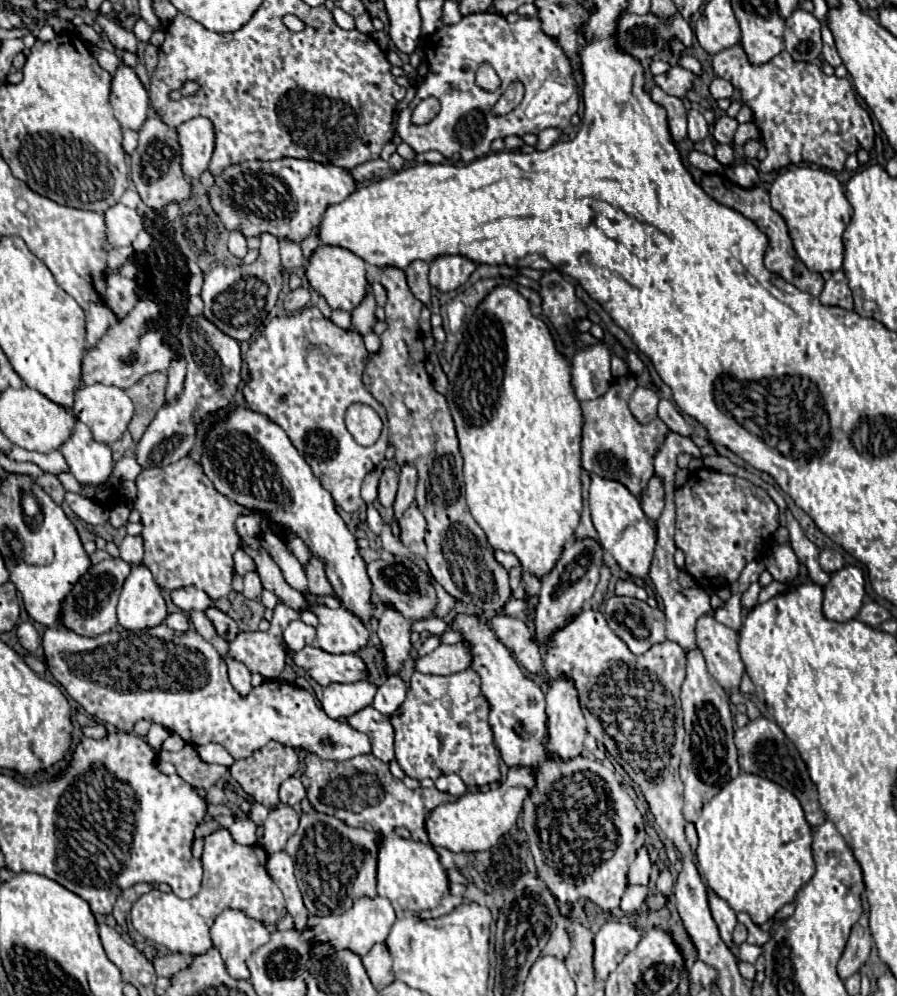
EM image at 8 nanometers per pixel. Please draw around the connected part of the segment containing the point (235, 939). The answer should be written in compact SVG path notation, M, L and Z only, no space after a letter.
M225 910L211 928L213 946L221 952L225 968L235 980L249 980L247 960L269 936L269 930L261 922L249 920L239 910Z

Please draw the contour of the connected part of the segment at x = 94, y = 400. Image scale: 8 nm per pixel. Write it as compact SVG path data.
M91 384L75 392L73 414L91 428L93 440L117 442L133 418L133 402L117 386Z

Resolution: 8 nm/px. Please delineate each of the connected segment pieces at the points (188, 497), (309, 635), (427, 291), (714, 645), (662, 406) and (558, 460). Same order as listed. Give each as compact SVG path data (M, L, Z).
M189 456L177 460L177 464L143 470L135 482L137 498L133 500L133 506L141 514L143 524L143 564L149 566L155 582L163 590L195 586L207 592L211 600L227 596L235 574L233 554L241 548L241 536L237 536L235 520L251 510L241 508L241 504L237 506L219 494L211 480L203 474L201 464Z
M301 620L291 622L291 624L287 626L287 630L285 630L283 636L285 636L285 644L287 644L289 650L293 650L293 652L301 650L301 648L307 646L307 644L315 644L315 628L313 628L313 626L307 626L307 624L301 622Z
M415 260L413 264L409 264L409 268L405 268L405 274L407 274L407 284L409 284L409 290L413 292L413 296L419 302L429 304L429 300L431 300L431 286L427 280L429 264L423 260Z
M705 614L697 620L697 646L707 662L709 674L725 688L737 688L745 672L737 648L737 632Z
M661 398L661 400L659 400L659 406L657 406L657 412L659 412L659 418L661 418L673 432L683 434L683 436L691 436L697 446L705 446L705 444L707 444L707 440L703 440L703 438L699 438L699 436L695 436L695 434L691 432L691 426L683 420L683 416L679 414L679 410L677 410L669 400L663 400L663 398Z
M497 286L475 310L465 334L463 342L459 344L453 360L451 360L451 372L449 372L449 388L447 388L447 404L453 414L457 438L459 438L459 450L463 456L463 478L465 478L465 498L467 506L477 520L477 524L483 528L489 544L493 550L503 550L503 552L513 552L525 574L543 578L553 570L557 564L563 546L575 538L575 528L579 524L581 516L581 432L583 432L583 416L579 408L579 400L575 398L573 386L571 386L571 368L567 360L555 350L555 342L551 338L549 328L545 326L543 320L535 318L529 310L529 302L513 288L509 286Z

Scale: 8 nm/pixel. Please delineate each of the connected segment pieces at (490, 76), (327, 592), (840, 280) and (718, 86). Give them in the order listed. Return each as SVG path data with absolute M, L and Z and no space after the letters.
M483 64L483 66L479 68L479 74L477 74L477 84L479 84L481 88L489 90L489 92L497 90L497 86L499 86L499 78L497 78L495 70L493 70L489 64Z
M311 556L303 568L307 574L307 592L309 594L313 594L313 596L337 596L333 592L333 586L329 584L329 580L325 576L325 568L323 568L323 562L319 558Z
M841 270L833 272L833 276L825 282L825 288L823 288L819 300L825 306L839 306L839 308L845 308L845 310L853 310L851 290L849 290L847 278Z
M715 76L711 80L711 86L709 86L709 92L711 92L711 96L715 100L719 100L719 98L731 98L733 96L733 90L735 90L733 84L727 82L725 78L719 78L719 76Z

